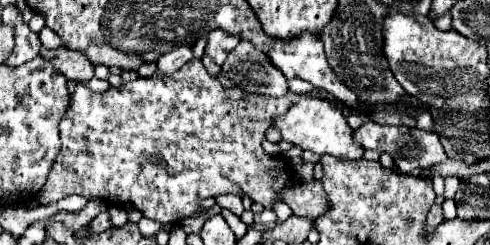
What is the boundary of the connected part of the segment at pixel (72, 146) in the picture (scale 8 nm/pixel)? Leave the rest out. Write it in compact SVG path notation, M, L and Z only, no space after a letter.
M200 58L184 64L174 74L156 70L150 77L138 77L134 82L108 88L106 92L92 92L78 84L66 114L60 120L62 148L50 168L46 188L42 188L36 198L40 204L52 204L66 196L80 194L88 200L100 198L108 204L132 204L150 220L176 224L188 216L200 214L200 202L204 198L246 194L266 210L272 210L276 202L286 202L296 216L318 218L330 208L322 184L316 180L294 182L288 160L268 156L262 148L266 128L272 126L276 118L284 116L296 102L298 94L294 92L272 98L246 94L240 86L224 88L218 78L212 78L206 72Z

